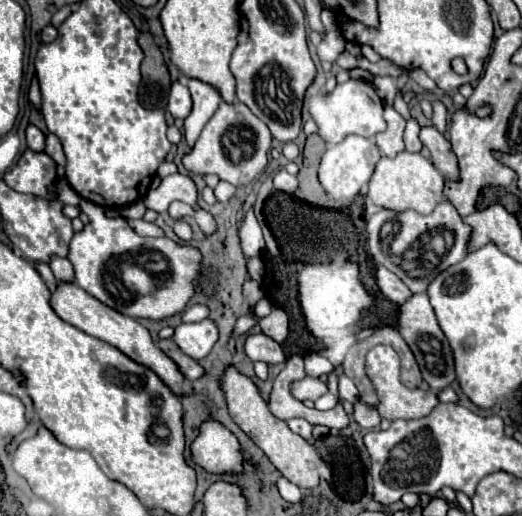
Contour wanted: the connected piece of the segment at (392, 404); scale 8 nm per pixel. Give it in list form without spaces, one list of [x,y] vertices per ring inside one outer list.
[[[378,346],[378,348],[372,348],[366,356],[366,374],[370,378],[370,382],[374,384],[374,390],[380,398],[380,404],[378,404],[378,412],[382,418],[388,418],[388,420],[396,420],[396,418],[404,418],[404,420],[412,420],[412,418],[424,418],[428,416],[434,406],[440,402],[436,392],[428,390],[420,390],[420,388],[406,388],[402,382],[400,382],[400,358],[398,354],[394,352],[394,348],[390,346]]]

